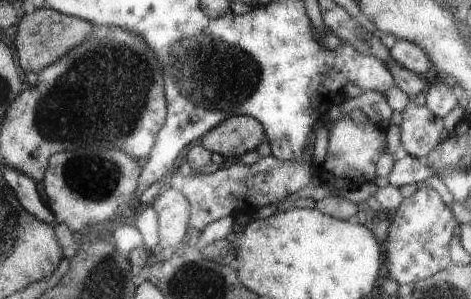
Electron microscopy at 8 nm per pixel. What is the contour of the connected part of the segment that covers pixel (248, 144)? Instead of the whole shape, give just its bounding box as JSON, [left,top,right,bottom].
[199,114,264,160]

